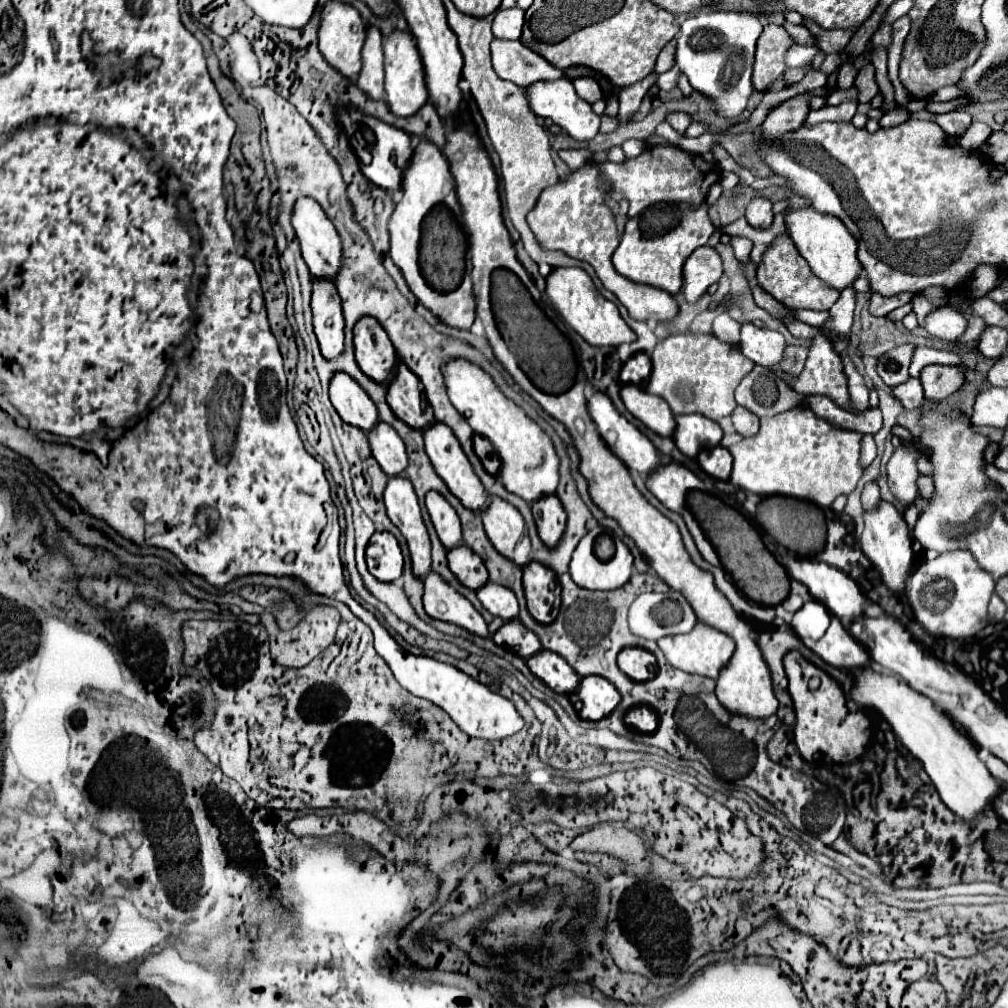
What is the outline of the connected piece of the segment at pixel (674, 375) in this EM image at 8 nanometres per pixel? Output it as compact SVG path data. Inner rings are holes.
M699 332L667 336L655 346L651 362L653 370L651 380L647 384L647 392L661 396L669 404L673 414L697 412L711 420L729 416L737 408L733 392L741 378L749 374L755 366L753 362L747 362L743 354L739 354L737 346L717 340L713 334Z

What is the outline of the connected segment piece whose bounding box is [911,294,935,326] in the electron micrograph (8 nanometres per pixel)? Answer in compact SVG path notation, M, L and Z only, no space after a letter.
M915 294L915 296L913 296L911 304L913 304L913 312L917 314L917 320L919 320L919 322L921 322L921 326L923 326L925 318L931 314L931 310L935 310L935 306L933 306L925 296L919 296L919 294Z

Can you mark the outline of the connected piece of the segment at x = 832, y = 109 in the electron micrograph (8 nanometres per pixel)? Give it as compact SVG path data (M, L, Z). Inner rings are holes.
M845 100L839 106L825 106L825 108L809 112L803 124L813 126L813 124L819 124L819 122L845 122L845 120L851 122L855 110L857 110L857 102Z

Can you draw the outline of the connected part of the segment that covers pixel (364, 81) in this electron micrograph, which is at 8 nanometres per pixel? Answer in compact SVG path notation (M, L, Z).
M375 26L367 28L367 40L363 46L363 70L357 78L357 88L363 90L371 100L385 100L383 90L383 36Z

